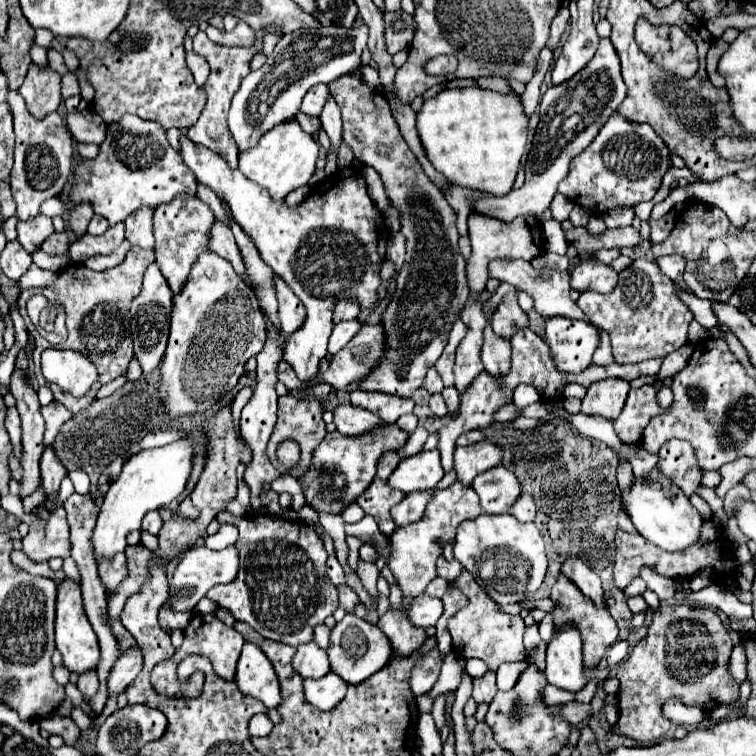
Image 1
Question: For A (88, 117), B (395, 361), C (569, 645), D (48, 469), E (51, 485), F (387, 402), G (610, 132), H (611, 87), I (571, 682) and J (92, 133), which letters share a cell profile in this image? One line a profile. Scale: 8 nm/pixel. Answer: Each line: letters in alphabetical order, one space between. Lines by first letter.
A J
B
C I
D E
F
G
H

